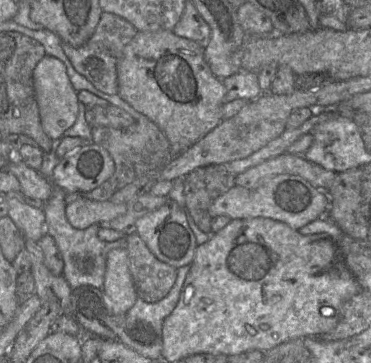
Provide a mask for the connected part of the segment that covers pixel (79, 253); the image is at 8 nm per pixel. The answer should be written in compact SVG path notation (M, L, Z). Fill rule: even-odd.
M54 186L50 198L44 203L42 209L45 215L45 231L53 237L64 262L62 276L68 282L72 290L80 286L89 285L102 291L106 272L107 255L109 251L113 249L127 249L126 237L120 238L116 241L105 242L98 238L98 231L101 227L99 224L91 225L84 230L79 230L72 227L65 214L65 209L67 206L66 196L67 193L64 190ZM87 259L91 259L94 266L91 271L85 272L79 268L79 263L82 260Z

